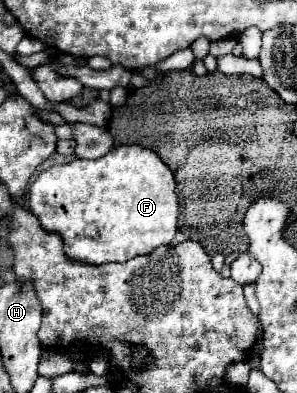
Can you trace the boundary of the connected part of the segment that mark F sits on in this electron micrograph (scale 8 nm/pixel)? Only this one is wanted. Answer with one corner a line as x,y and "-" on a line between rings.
116,146
112,148
104,158
98,160
72,160
66,164
56,164
48,170
44,170
36,182
30,184
30,210
32,214
38,216
38,220
42,222
42,228
46,230
54,230
64,238
64,250
70,258
80,260
80,262
90,262
90,264
106,264
106,262
126,262
134,256
140,254
150,254
154,248
162,246
162,244
170,244
172,238
178,232
178,196
176,196
176,182
172,176
172,170
158,158
158,154
154,150
142,148
142,146

